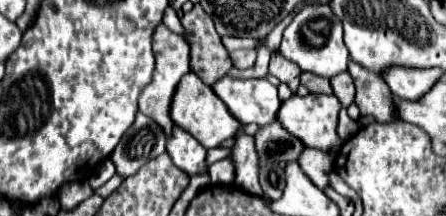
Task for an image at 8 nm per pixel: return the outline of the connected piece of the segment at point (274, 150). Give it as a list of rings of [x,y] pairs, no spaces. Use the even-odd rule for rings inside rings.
[[[279,121],[261,127],[261,131],[255,135],[255,145],[261,159],[261,187],[265,195],[278,200],[285,189],[285,165],[297,161],[305,145],[303,141],[297,141],[297,137],[291,137],[291,133],[287,133]]]

